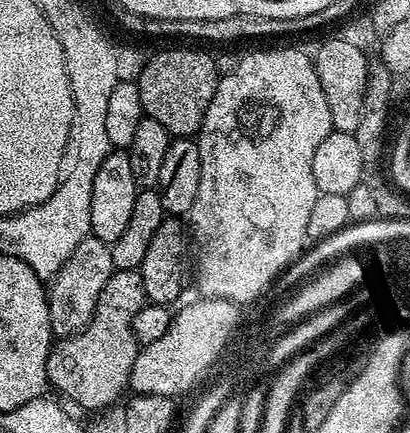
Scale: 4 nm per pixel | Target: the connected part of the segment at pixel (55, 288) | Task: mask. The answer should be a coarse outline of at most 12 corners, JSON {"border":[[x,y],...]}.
{"border":[[87,237],[48,287],[50,333],[80,333],[116,270]]}

